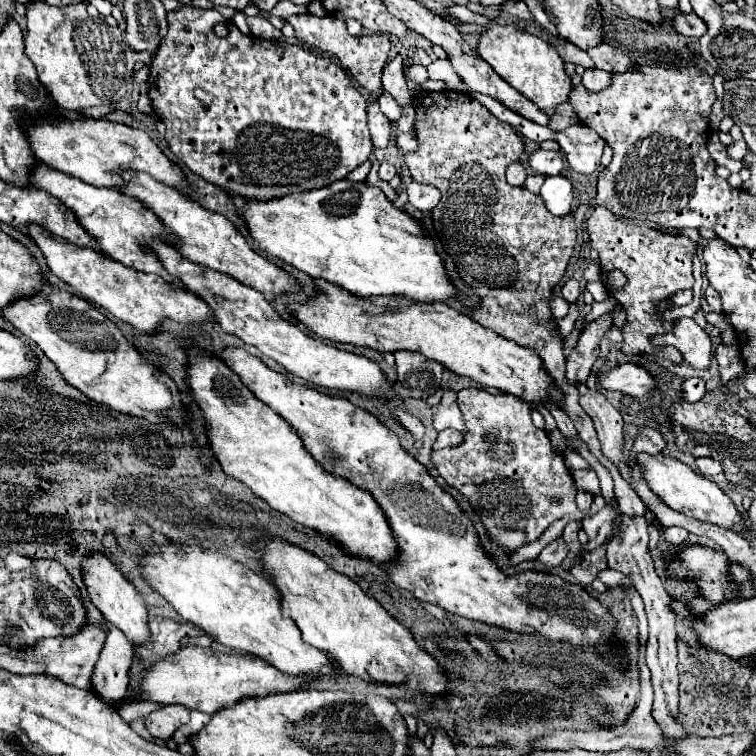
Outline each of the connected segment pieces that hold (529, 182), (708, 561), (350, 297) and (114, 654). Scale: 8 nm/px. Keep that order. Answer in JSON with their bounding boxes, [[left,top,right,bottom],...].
[[524,174,546,194],[668,546,738,604],[290,280,560,402],[94,626,134,704]]

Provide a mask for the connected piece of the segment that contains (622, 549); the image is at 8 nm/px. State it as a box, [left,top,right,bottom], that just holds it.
[606,516,686,738]

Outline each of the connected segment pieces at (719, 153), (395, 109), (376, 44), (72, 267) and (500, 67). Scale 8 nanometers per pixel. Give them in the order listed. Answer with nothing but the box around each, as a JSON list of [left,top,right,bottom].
[[708,136,742,172],[378,90,402,121],[288,14,390,94],[26,224,214,332],[476,24,572,110]]

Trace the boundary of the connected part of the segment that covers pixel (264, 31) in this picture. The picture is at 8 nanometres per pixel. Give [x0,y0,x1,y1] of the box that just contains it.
[246,16,282,40]

